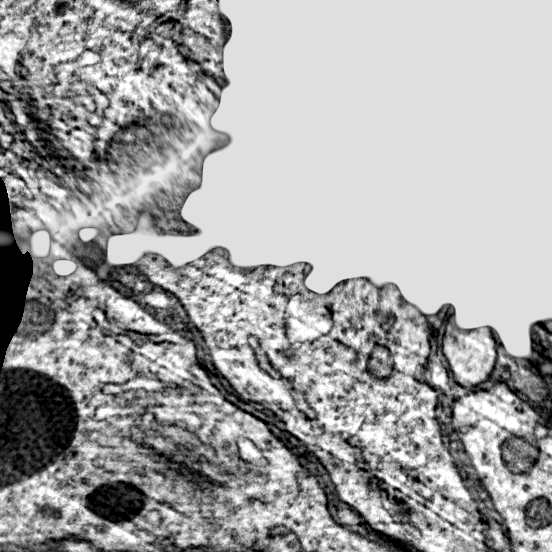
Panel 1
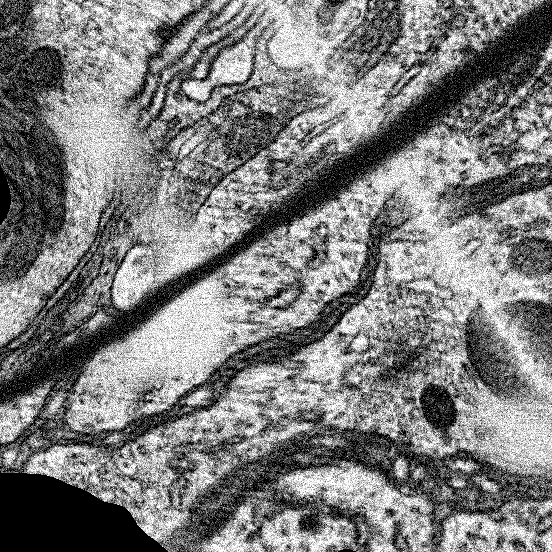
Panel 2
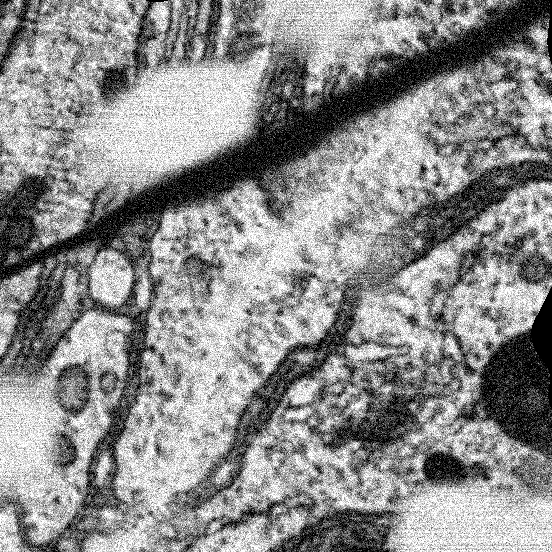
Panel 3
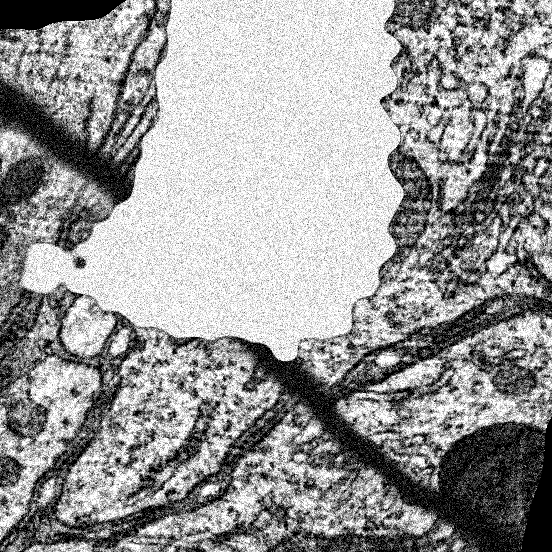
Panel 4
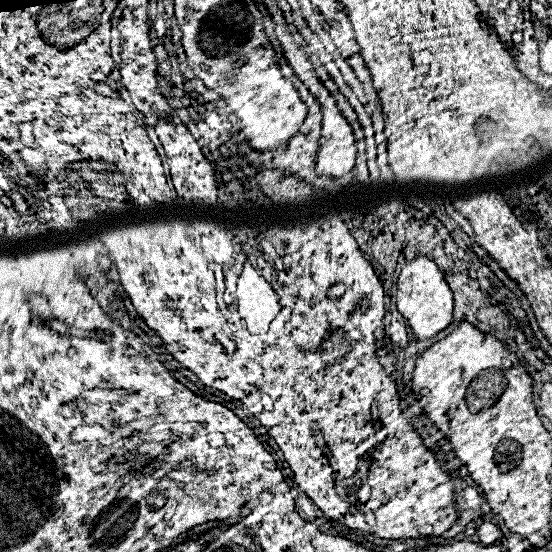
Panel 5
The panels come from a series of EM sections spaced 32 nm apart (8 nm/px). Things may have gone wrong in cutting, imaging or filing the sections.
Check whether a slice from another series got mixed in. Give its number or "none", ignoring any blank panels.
none

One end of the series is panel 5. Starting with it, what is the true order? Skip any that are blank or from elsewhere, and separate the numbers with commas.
5, 2, 1, 4, 3

